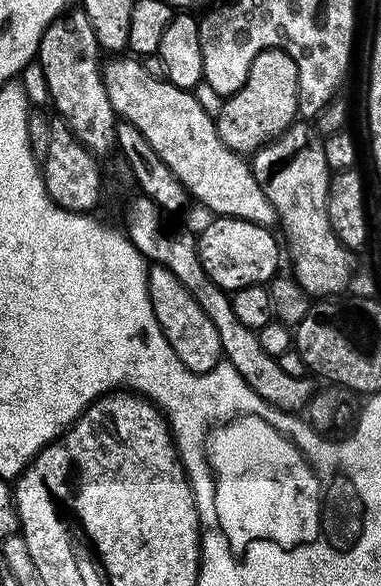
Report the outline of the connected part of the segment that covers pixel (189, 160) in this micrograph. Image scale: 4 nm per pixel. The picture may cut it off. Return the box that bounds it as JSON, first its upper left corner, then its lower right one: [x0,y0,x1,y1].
[101,55,275,226]

